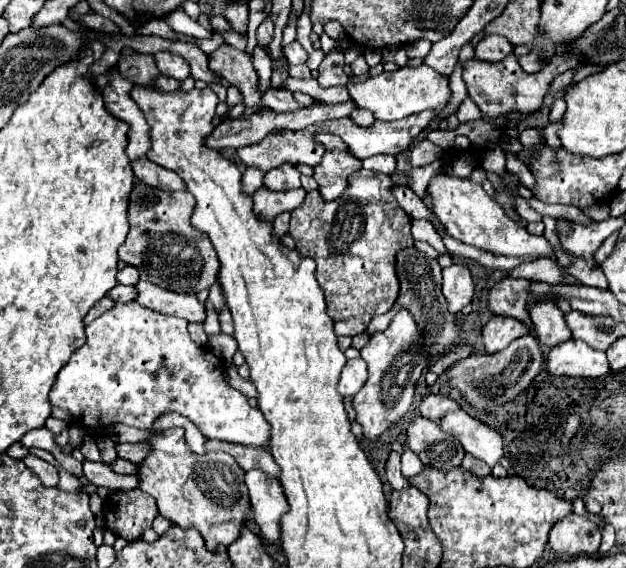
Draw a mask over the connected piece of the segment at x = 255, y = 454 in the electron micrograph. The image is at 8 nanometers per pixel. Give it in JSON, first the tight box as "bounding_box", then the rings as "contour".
{"bounding_box":[206,439,278,477],"contour":[[[208,439],[206,441],[206,451],[224,451],[236,459],[236,463],[244,469],[260,469],[264,473],[272,473],[272,477],[278,477],[278,465],[274,463],[272,455],[260,447],[248,447],[248,445],[236,445],[236,443],[226,443],[226,441],[216,441]]]}

